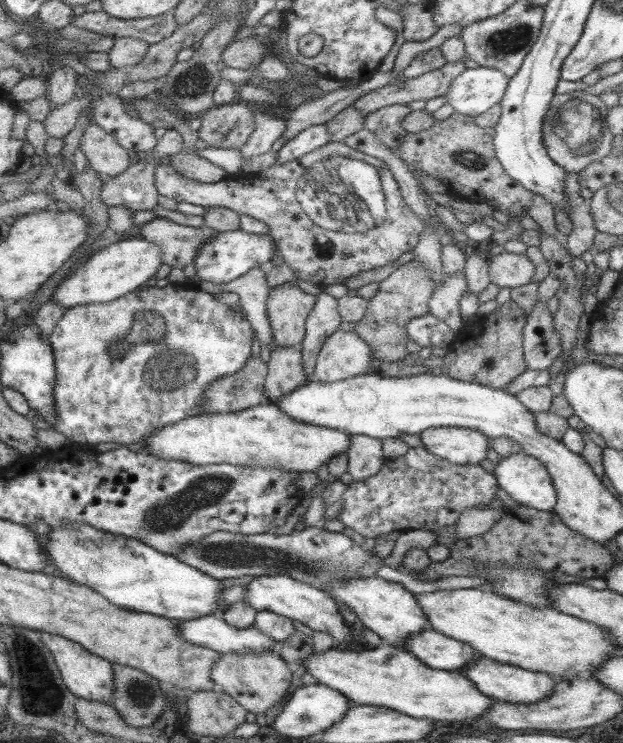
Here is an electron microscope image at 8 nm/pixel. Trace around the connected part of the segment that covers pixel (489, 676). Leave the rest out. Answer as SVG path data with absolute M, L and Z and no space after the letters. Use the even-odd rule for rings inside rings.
M481 657L469 664L460 672L473 682L482 694L496 700L506 700L514 704L530 704L540 702L543 698L548 698L553 693L556 679L546 673L537 673L531 670L524 670L517 666L504 664L491 658Z

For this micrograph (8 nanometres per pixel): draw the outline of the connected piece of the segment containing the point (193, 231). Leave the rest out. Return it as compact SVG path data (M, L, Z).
M158 217L144 223L138 236L160 249L161 261L164 264L182 269L193 264L199 248L217 232L218 230L208 226L185 226Z

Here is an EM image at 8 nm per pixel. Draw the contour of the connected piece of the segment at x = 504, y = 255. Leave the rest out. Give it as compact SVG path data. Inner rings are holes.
M505 250L498 255L487 256L489 279L498 287L514 288L532 282L535 264L525 255Z

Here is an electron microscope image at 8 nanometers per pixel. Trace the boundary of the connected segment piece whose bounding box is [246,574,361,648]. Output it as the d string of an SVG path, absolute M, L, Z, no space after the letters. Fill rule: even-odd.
M254 576L246 586L247 603L257 610L273 612L280 616L287 616L292 620L299 620L313 631L327 632L338 645L347 648L361 647L358 638L351 635L351 628L338 610L337 603L332 596L328 596L321 588L314 588L305 582L294 580L289 576Z

